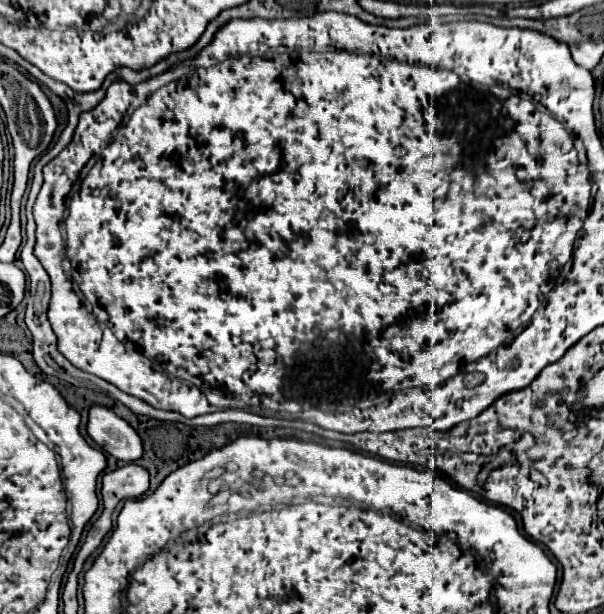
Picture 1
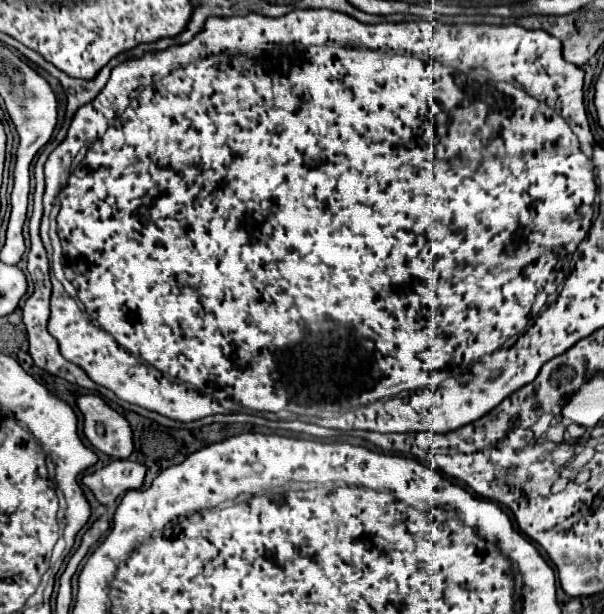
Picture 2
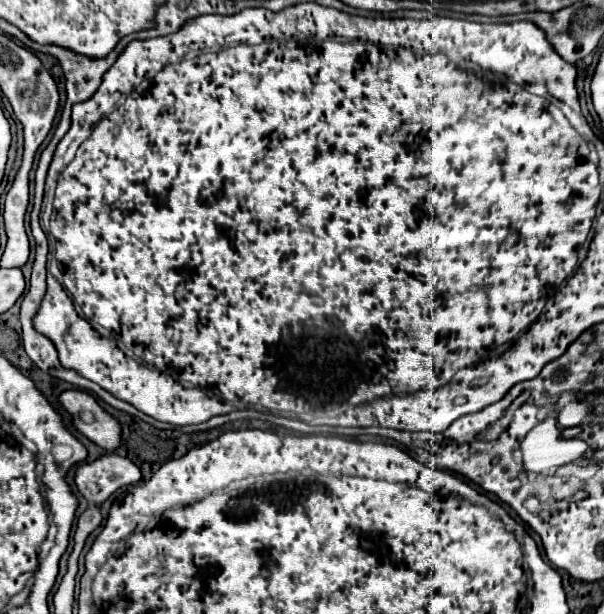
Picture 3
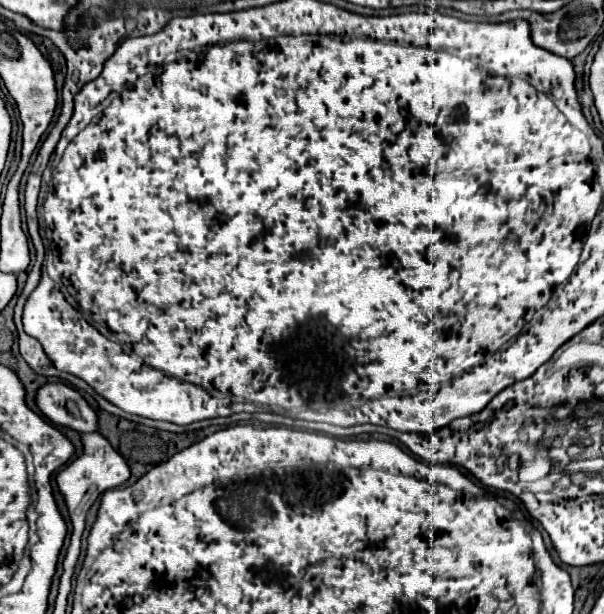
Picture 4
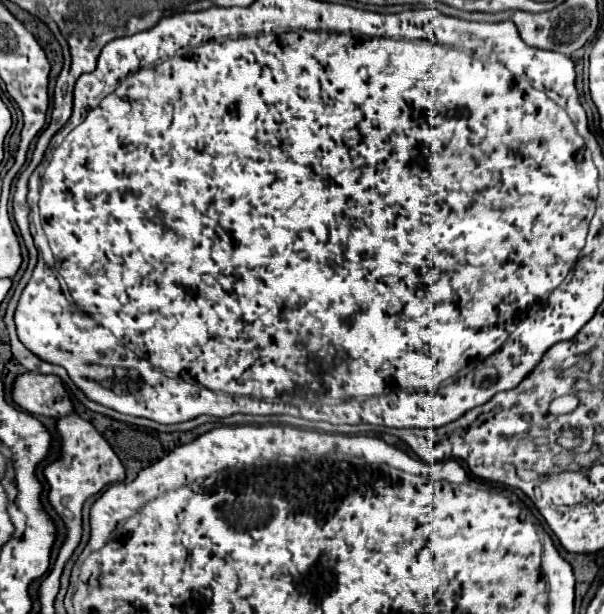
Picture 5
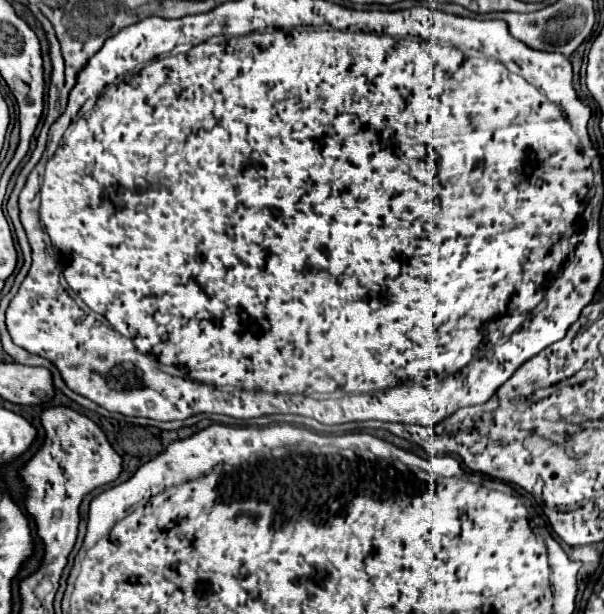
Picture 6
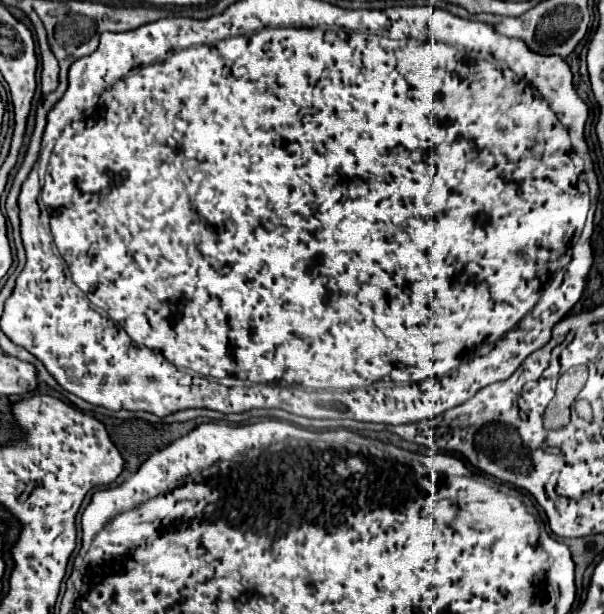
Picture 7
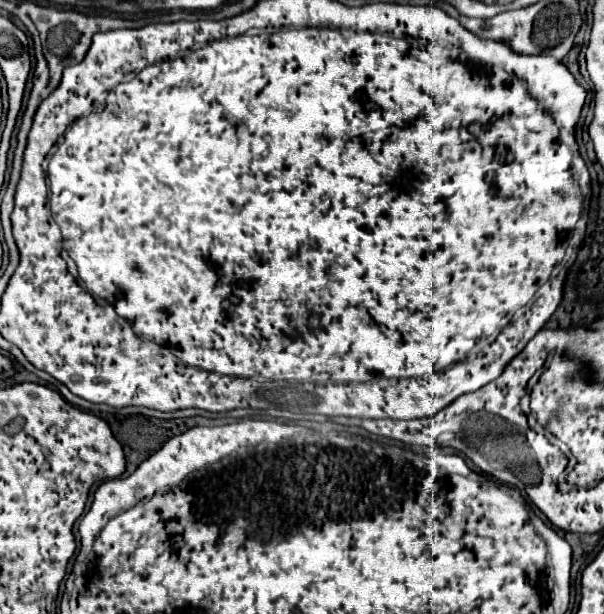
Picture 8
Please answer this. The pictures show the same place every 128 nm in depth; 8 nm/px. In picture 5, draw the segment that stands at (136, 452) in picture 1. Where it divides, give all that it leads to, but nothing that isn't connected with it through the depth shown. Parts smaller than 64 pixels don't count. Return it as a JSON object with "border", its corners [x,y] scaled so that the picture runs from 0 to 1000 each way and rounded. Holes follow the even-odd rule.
{"border":[[[40,606],[23,616],[20,651],[43,671],[56,678],[99,681],[103,674],[119,674],[119,655],[89,609]]]}

